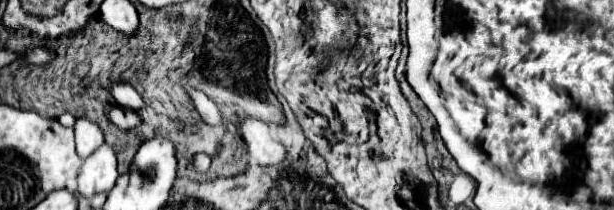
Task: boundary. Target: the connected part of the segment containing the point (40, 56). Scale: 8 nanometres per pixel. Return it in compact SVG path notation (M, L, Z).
M35 48L33 52L27 54L27 60L31 64L45 64L47 60L51 60L51 52L49 50L43 50L43 48Z

